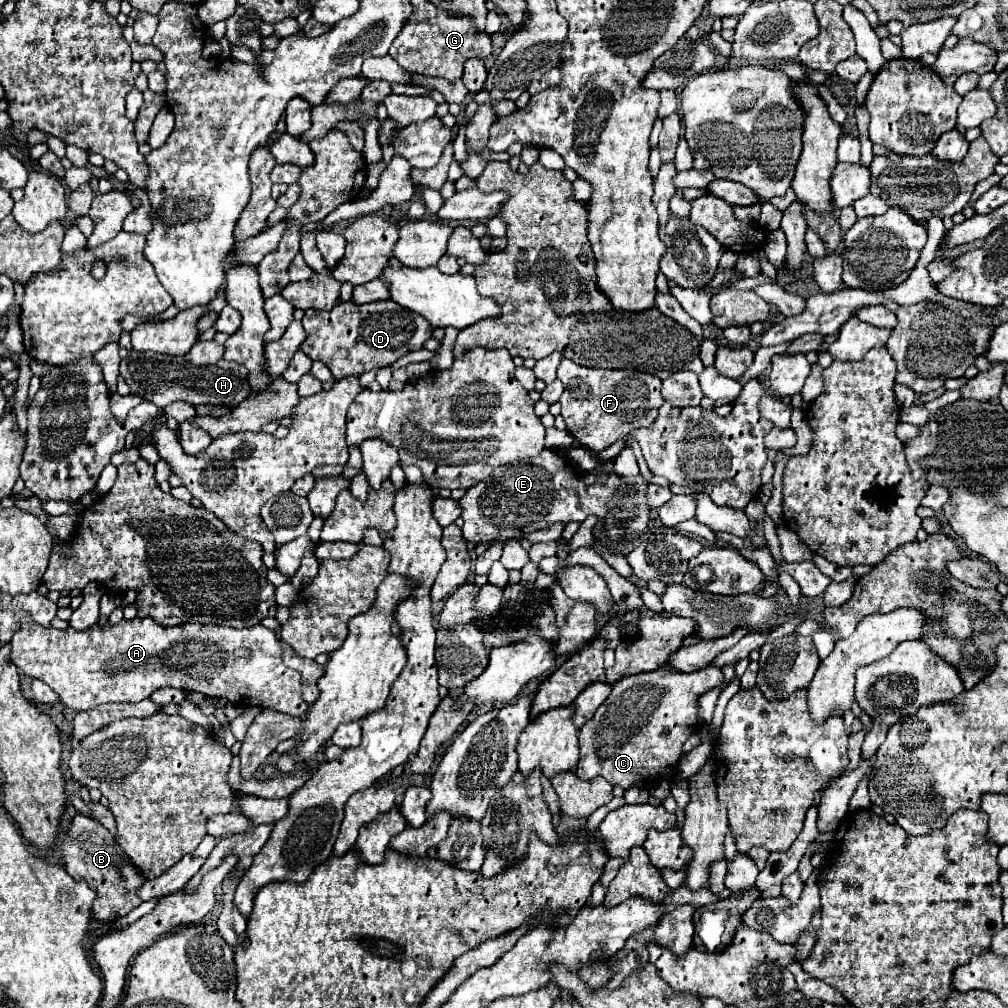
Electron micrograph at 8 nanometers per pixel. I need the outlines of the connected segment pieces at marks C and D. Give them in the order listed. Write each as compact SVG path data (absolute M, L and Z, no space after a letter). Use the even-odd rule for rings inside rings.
M706 666L692 674L658 668L622 678L612 686L612 694L596 714L580 728L580 762L576 776L580 780L604 776L610 784L620 784L622 788L638 784L650 788L658 778L674 776L684 742L698 730L698 696L720 682L722 670L716 666Z
M380 300L362 306L338 302L328 312L306 310L302 326L306 330L306 340L300 344L300 350L312 360L324 362L332 370L334 378L364 374L372 368L390 366L408 352L420 350L434 332L432 324L424 316L414 314L392 300Z

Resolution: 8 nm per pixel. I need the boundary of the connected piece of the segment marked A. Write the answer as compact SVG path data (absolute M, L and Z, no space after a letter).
M132 618L132 620L122 620L118 622L116 626L110 626L106 624L104 628L100 626L94 626L90 630L84 630L84 632L76 632L74 628L66 628L66 630L56 630L56 628L44 628L44 626L38 626L34 624L32 620L22 620L22 626L20 630L12 636L12 662L30 678L38 678L42 682L46 682L62 700L62 704L66 704L68 708L72 710L90 710L90 708L98 708L100 704L106 704L106 702L140 702L140 700L146 700L154 690L158 688L164 688L164 686L170 686L170 688L178 688L178 690L184 690L184 692L200 692L208 698L226 698L230 704L236 704L236 706L262 706L262 708L270 708L270 710L276 710L276 712L284 712L284 714L290 714L290 716L302 716L306 710L308 710L308 704L302 700L302 692L300 692L300 674L292 668L288 668L282 660L282 642L276 638L276 634L272 630L268 630L266 626L258 624L258 626L252 626L252 628L242 628L242 630L236 630L236 628L224 628L224 626L202 626L198 622L188 622L188 624L182 624L182 626L176 626L176 628L162 628L158 626L152 618Z

